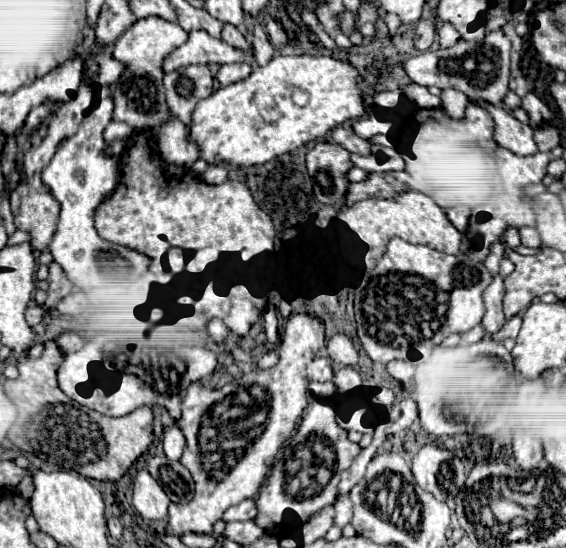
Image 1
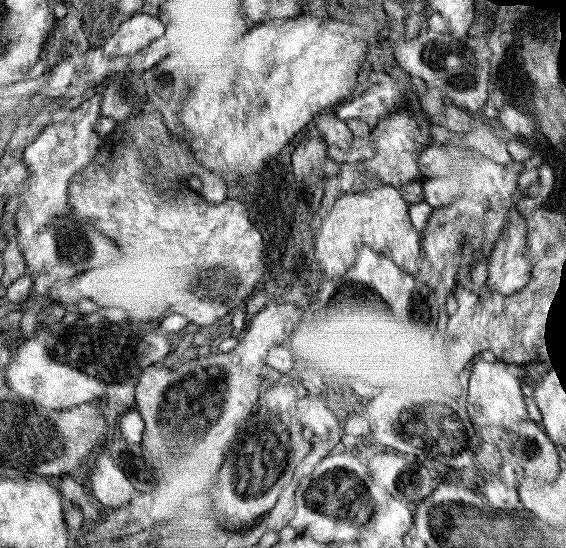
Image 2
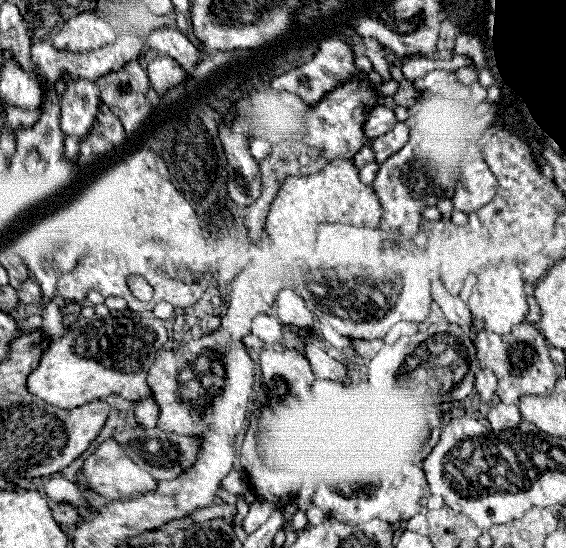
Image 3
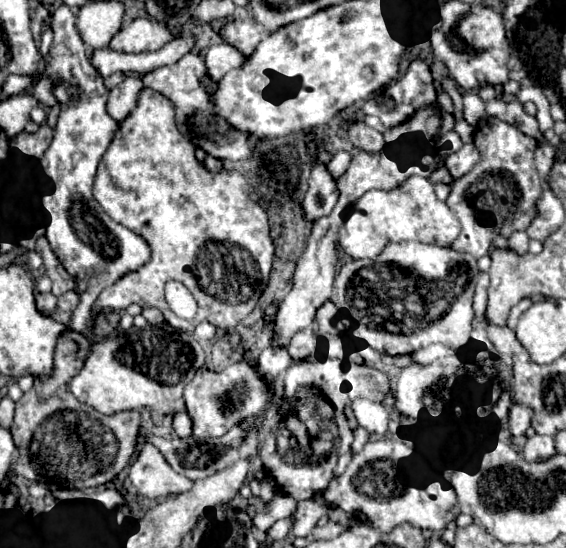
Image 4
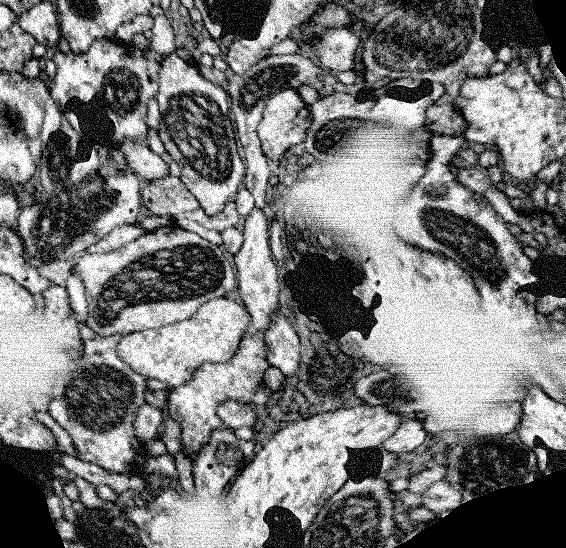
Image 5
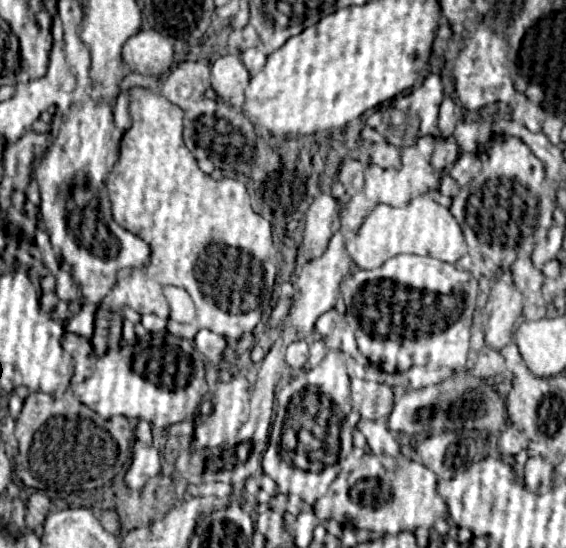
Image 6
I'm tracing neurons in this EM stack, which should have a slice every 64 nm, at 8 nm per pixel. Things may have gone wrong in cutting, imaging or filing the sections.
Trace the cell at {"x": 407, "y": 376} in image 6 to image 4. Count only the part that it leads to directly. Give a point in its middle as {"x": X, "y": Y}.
{"x": 424, "y": 357}

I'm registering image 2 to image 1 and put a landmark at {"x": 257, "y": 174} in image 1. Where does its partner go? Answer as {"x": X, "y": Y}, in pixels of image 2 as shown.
{"x": 251, "y": 191}

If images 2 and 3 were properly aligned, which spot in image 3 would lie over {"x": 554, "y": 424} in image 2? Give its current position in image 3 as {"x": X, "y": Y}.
{"x": 553, "y": 323}

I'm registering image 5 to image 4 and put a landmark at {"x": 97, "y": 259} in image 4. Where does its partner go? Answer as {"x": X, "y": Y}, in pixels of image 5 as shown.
{"x": 439, "y": 203}

